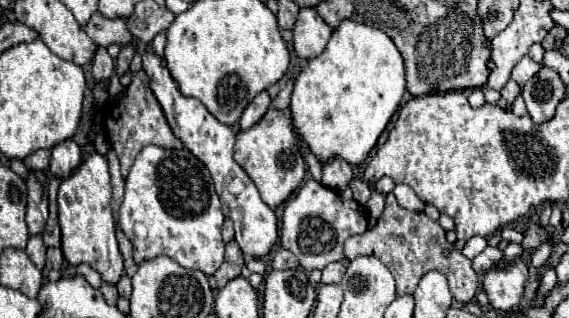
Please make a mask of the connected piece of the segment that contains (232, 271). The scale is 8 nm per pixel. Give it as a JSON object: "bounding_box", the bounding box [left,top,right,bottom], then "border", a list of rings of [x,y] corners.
{"bounding_box":[214,240,244,288],"border":[[[232,240],[226,244],[226,256],[224,256],[224,262],[222,266],[216,270],[214,278],[218,282],[218,288],[222,288],[228,280],[240,276],[240,270],[244,266],[244,258],[242,258],[242,250],[238,248],[238,244]]]}

